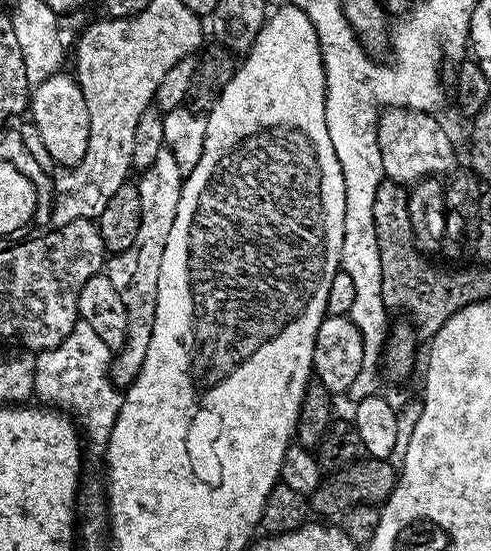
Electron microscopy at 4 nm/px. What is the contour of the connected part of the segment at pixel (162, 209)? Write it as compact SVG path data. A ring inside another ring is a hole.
M169 148L157 152L157 160L142 171L137 185L141 192L141 229L125 252L112 254L106 259L105 273L121 294L125 312L128 313L128 332L124 346L111 359L111 379L116 386L126 388L134 382L145 364L145 352L149 352L149 340L153 337L153 320L157 312L157 280L161 276L161 255L169 240L169 228L177 216L177 204L181 196L184 175L177 168L177 160Z

